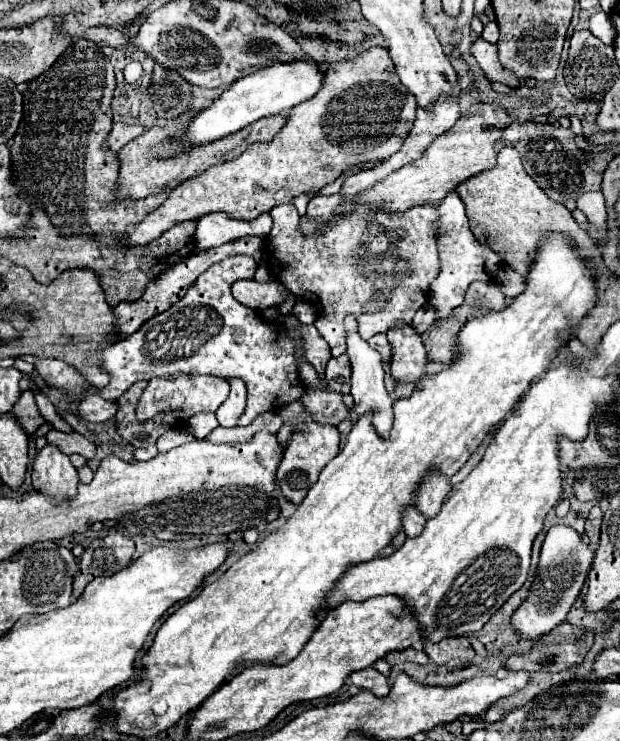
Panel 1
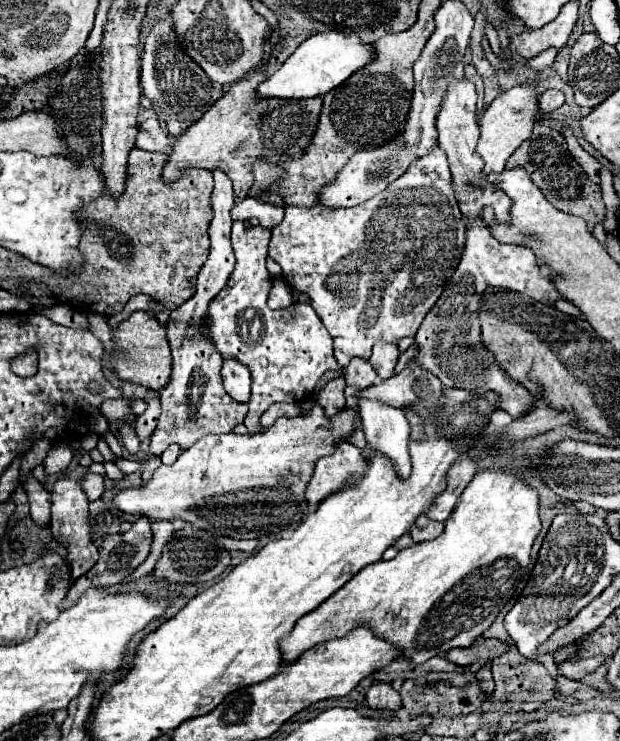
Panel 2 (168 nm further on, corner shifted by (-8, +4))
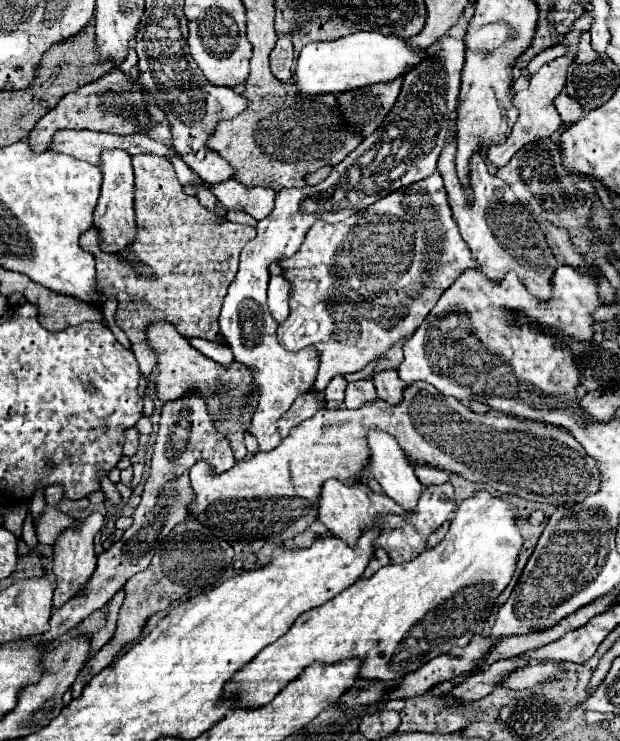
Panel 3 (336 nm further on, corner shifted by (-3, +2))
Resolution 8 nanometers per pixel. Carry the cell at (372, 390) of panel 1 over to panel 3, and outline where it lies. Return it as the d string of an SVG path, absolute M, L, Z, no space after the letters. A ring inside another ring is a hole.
M369 429L367 431L367 443L369 443L369 451L371 451L371 457L369 457L369 473L373 479L379 481L379 485L383 487L383 491L393 499L397 501L401 507L405 507L405 511L413 511L415 505L417 505L417 499L423 491L423 485L419 483L419 479L415 477L413 473L413 467L409 465L403 449L399 447L397 439L393 435L389 435L387 431L383 429Z

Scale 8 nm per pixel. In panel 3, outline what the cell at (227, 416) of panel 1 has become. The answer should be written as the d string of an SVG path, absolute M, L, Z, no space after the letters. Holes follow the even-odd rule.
M193 337L189 339L189 343L201 351L203 355L207 355L209 359L213 359L215 363L223 365L223 367L229 367L233 363L233 353L229 351L229 347L225 343L219 343L219 341L205 341L205 339L199 339L199 337Z

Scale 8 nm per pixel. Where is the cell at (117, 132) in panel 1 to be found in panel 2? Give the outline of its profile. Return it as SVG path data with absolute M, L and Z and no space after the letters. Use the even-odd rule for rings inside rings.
M148 119L140 125L138 137L136 137L136 147L144 151L162 151L166 155L172 153L172 137L166 135L158 123L158 119Z

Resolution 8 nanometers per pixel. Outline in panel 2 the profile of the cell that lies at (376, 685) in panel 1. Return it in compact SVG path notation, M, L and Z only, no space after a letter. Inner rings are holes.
M374 683L374 685L370 685L368 695L366 695L366 707L374 709L374 711L392 713L402 707L402 701L400 701L400 695L392 689L392 685Z

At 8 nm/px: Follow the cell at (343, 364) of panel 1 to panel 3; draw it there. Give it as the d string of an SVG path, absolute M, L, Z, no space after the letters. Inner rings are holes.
M371 379L351 381L345 391L345 407L357 409L357 407L361 407L361 403L365 403L367 399L375 399L375 397L377 397L377 393L375 393Z

